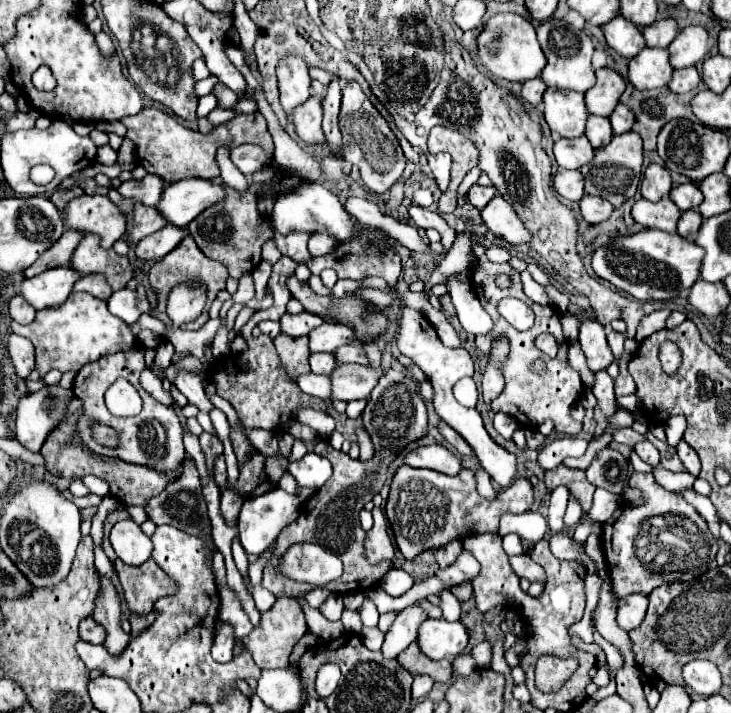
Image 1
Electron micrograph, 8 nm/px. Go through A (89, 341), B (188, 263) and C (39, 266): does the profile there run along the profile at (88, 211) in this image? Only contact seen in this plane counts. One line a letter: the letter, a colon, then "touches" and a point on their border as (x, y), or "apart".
A: apart
B: apart
C: touches (75, 229)

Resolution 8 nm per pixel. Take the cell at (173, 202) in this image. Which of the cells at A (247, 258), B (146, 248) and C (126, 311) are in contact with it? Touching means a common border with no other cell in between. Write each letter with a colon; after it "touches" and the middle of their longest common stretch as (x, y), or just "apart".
A: touches (207, 208)
B: touches (176, 225)
C: apart

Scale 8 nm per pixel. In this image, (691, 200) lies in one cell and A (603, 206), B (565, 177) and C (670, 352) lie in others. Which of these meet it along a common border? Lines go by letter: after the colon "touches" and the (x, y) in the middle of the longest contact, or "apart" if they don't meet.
A: apart
B: apart
C: apart

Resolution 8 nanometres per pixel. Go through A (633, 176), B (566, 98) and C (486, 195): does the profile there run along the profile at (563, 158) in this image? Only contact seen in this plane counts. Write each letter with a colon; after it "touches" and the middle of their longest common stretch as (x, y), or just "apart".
A: touches (590, 161)
B: touches (570, 138)
C: apart

